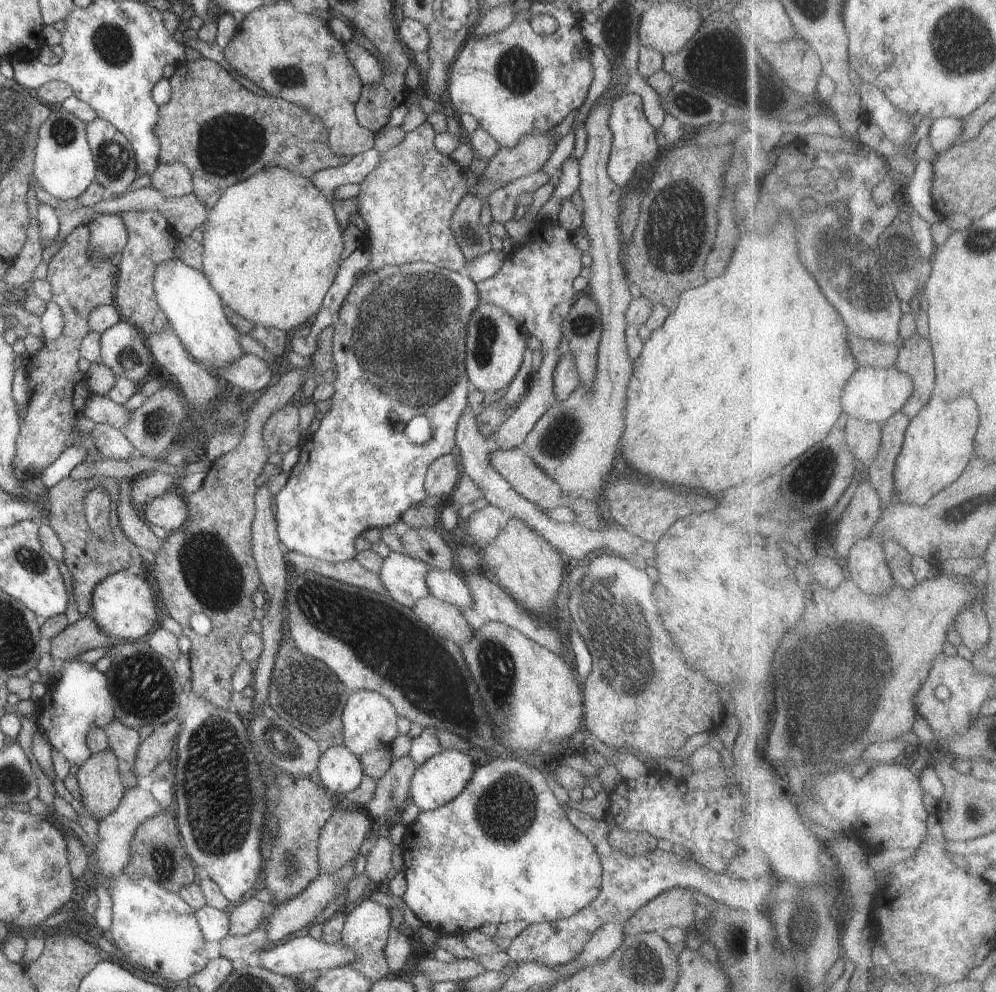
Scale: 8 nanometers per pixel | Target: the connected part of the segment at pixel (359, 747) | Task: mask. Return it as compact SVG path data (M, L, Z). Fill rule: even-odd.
M365 690L353 691L341 716L343 744L357 757L376 749L386 748L390 751L392 740L399 736L399 717L394 705L381 694Z

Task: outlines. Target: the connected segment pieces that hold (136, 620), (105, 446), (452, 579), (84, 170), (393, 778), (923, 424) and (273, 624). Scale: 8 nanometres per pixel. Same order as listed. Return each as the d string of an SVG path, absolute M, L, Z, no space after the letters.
M118 571L101 580L91 594L90 616L94 622L110 637L122 641L133 641L147 638L148 634L157 627L158 610L154 604L151 578L149 572Z
M97 423L90 434L103 459L113 458L129 461L135 458L135 448L124 436L122 430L106 423Z
M430 569L425 575L429 594L434 598L458 609L473 603L471 590L457 569L452 571Z
M57 107L38 132L33 174L39 186L57 199L78 198L95 181L97 166L87 141L86 125L77 116Z
M410 755L393 757L386 774L376 780L372 801L365 805L366 814L372 821L384 817L388 811L400 810L400 806L408 798L411 780L417 767Z
M964 396L956 402L934 398L930 406L912 420L904 450L898 457L895 481L900 500L926 506L940 491L960 480L972 456L976 454L980 420L978 402L972 396Z
M268 481L257 488L255 494L255 517L252 523L251 554L257 564L259 575L261 576L261 589L267 598L265 607L265 616L261 620L262 632L260 634L263 649L258 660L253 664L253 677L255 678L256 693L253 700L252 714L254 717L262 716L263 703L266 703L269 693L270 681L272 680L272 671L275 665L276 654L278 654L280 643L284 638L282 626L284 626L284 605L287 598L287 590L290 583L289 575L286 573L286 563L283 557L285 549L280 542L275 521L275 496L268 489Z

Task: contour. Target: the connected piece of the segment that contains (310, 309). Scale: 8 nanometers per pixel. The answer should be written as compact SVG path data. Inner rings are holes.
M284 167L259 170L252 174L250 178L233 184L223 192L218 202L209 210L209 217L204 226L202 272L208 277L212 288L220 295L224 306L228 305L236 314L240 314L240 316L251 320L255 325L262 325L266 328L277 328L284 332L291 330L294 326L304 324L308 318L312 318L314 314L319 312L322 300L324 300L328 288L332 286L336 272L338 272L338 268L340 268L343 262L342 250L344 250L344 247L342 243L343 230L336 219L332 199L328 198L313 183L312 179L306 178L301 174L296 174Z

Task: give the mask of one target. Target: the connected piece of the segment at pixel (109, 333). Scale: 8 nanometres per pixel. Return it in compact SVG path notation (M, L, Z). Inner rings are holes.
M120 319L100 335L100 358L116 376L132 381L140 389L152 370L151 352L144 344L143 333L134 325Z

